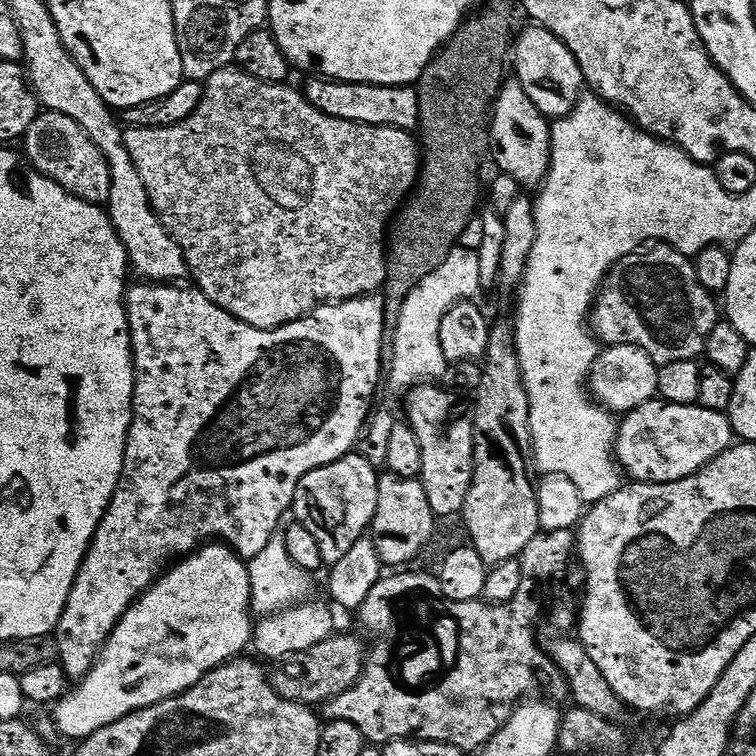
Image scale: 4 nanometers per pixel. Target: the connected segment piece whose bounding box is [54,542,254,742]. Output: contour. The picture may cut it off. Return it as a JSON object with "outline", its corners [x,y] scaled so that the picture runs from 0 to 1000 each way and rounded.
{"outline":[[[275,717],[261,724],[253,733],[229,745],[206,771],[193,779],[180,798],[172,802],[169,811],[161,816],[146,844],[138,851],[138,858],[128,868],[126,881],[97,909],[101,910],[97,915],[94,911],[73,933],[71,954],[78,972],[85,976],[91,974],[101,981],[108,974],[106,958],[146,960],[167,944],[250,915],[272,892],[304,873],[313,872],[321,864],[317,861],[329,856],[336,835],[332,803],[327,745],[295,717]]]}

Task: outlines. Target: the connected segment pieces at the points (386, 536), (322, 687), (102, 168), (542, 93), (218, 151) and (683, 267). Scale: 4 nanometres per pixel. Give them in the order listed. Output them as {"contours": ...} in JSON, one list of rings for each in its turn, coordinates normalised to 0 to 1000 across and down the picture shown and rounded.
{"contours":[[[[517,627],[503,630],[500,675],[492,687],[489,713],[504,747],[513,750],[515,746],[519,754],[544,747],[540,745],[565,722],[577,693],[579,685],[569,675],[569,664],[563,664],[561,642],[554,634],[532,635]]],[[[440,839],[431,849],[410,854],[410,860],[399,860],[364,874],[358,880],[360,889],[357,884],[357,903],[374,926],[403,934],[429,934],[434,927],[462,915],[474,903],[481,889],[483,872],[483,851],[480,854],[468,841]]],[[[54,147],[29,181],[33,210],[49,228],[77,241],[87,253],[120,270],[139,271],[146,259],[146,225],[135,204],[95,156],[75,148]]],[[[698,34],[698,38],[688,49],[685,48],[680,53],[680,63],[683,58],[681,110],[687,111],[688,118],[696,124],[696,130],[701,130],[701,135],[706,135],[706,140],[718,153],[726,156],[751,153],[761,143],[763,132],[770,126],[770,118],[774,115],[772,99],[759,71],[754,71],[751,62],[737,48],[713,34]]],[[[311,87],[295,90],[292,95],[286,95],[275,102],[270,111],[270,127],[265,139],[257,151],[251,151],[251,156],[246,156],[241,161],[235,161],[230,167],[220,167],[218,169],[172,169],[163,171],[164,192],[172,204],[172,209],[180,216],[183,230],[188,235],[188,241],[193,246],[193,257],[198,262],[201,275],[206,280],[206,287],[217,295],[217,302],[228,312],[228,317],[235,327],[238,335],[243,339],[243,348],[247,358],[254,360],[258,380],[272,389],[272,394],[278,394],[278,399],[283,399],[294,410],[299,410],[312,423],[319,423],[321,429],[328,429],[332,434],[372,434],[376,429],[382,429],[390,423],[397,423],[402,418],[409,417],[419,405],[433,402],[435,399],[448,399],[452,397],[472,397],[476,392],[489,392],[501,388],[507,382],[513,358],[511,357],[511,308],[516,300],[516,292],[522,287],[526,276],[533,271],[537,261],[549,250],[550,239],[556,231],[558,221],[558,201],[553,194],[553,185],[545,175],[534,175],[530,169],[512,169],[511,167],[489,167],[488,164],[470,164],[468,161],[458,161],[448,159],[440,153],[426,151],[415,142],[398,120],[381,116],[380,110],[374,111],[353,111],[352,108],[341,108],[341,103],[331,103],[331,98],[319,95]]],[[[862,325],[823,341],[804,358],[780,409],[780,438],[795,456],[832,455],[860,468],[869,484],[921,476],[931,471],[934,447],[950,427],[950,402],[942,397],[922,376],[911,340],[892,328]]]]}

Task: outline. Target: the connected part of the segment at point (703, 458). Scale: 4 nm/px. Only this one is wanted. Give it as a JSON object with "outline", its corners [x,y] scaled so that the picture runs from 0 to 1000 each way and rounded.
{"outline":[[[869,526],[844,537],[819,557],[812,603],[837,636],[880,640],[917,630],[970,587],[968,558],[959,546],[934,542],[922,533],[880,534]]]}

